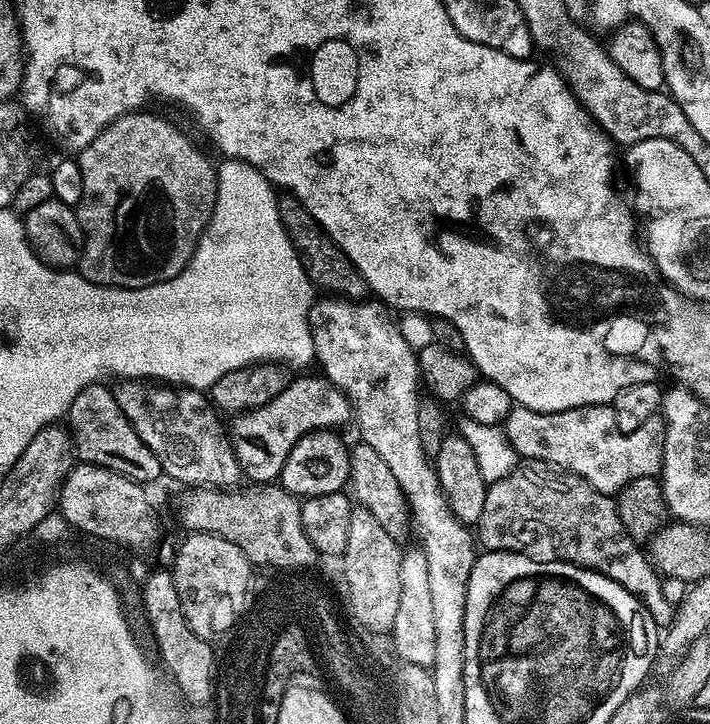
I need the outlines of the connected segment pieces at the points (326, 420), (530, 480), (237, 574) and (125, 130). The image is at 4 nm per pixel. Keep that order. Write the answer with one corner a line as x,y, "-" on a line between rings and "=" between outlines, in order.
290,382
275,396
257,408
239,413
230,424
232,449
236,451
236,461
240,463
243,475
254,484
270,484
284,469
290,450
308,432
336,430
353,419
352,407
348,399
333,384
296,384
=
524,460
517,463
506,478
491,481
486,503
482,505
482,518
474,526
475,535
485,549
494,552
523,552
524,555
545,562
561,560
600,572
606,578
618,582
631,596
637,596
650,610
657,629
668,630
673,621
674,607
662,594
663,579
652,563
649,553
626,530
615,499
607,492
600,492
573,472
565,472
544,460
=
193,532
185,537
176,552
176,561
170,565
170,571
174,578
174,586
178,590
178,602
182,602
182,614
190,630
198,634
198,638
212,642
222,636
222,629
228,627
232,617
239,611
240,604
243,604
243,593
250,575
247,571
249,561
246,554
242,554
242,550
234,546
234,542
221,536
209,532
=
129,110
125,116
107,124
86,147
79,149
78,163
82,170
82,198
75,205
76,217
80,228
84,231
84,246
80,254
78,271
81,276
94,285
102,285
108,288
119,288
122,284
144,284
156,278
164,278
174,274
184,258
190,252
192,240
204,220
212,215
212,206
216,203
216,168
211,164
174,125
160,116
155,116
149,110

